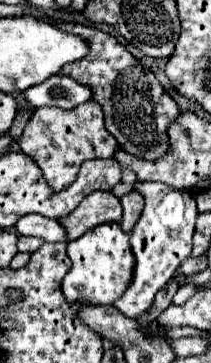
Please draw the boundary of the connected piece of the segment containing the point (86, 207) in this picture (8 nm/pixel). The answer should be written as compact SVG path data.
M94 191L90 193L72 213L60 217L58 223L66 229L68 241L76 241L86 231L122 219L122 205L110 191Z

